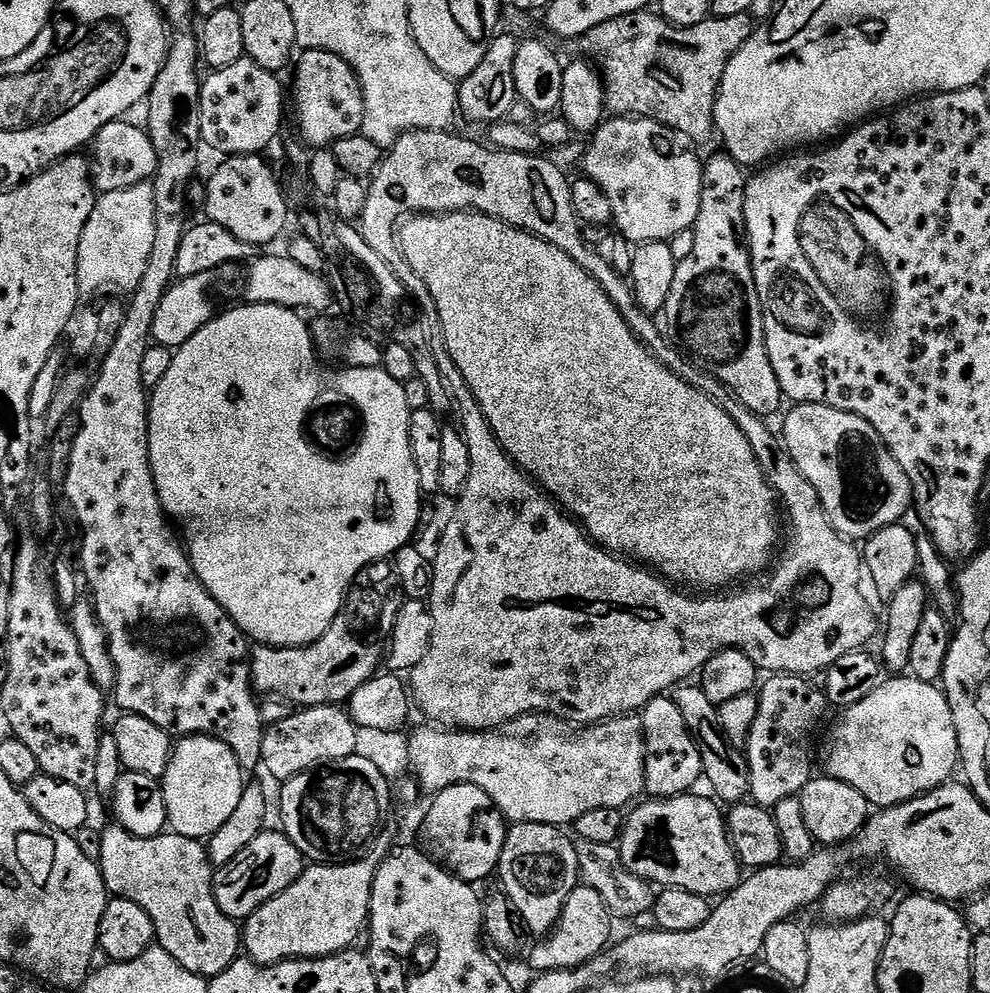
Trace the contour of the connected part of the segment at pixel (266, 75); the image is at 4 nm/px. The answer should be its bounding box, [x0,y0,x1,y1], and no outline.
[200,58,284,157]

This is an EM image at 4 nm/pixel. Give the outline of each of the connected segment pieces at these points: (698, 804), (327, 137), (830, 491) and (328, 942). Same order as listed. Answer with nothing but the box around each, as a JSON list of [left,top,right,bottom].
[[618,795,742,898],[295,48,364,150],[782,404,914,542],[242,854,381,964]]

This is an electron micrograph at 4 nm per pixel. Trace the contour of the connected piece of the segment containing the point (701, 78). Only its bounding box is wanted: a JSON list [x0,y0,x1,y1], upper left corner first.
[576,10,756,142]

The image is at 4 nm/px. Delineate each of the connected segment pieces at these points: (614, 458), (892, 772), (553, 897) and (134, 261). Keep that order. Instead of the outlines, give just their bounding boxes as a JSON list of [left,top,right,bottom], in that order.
[[398,210,778,590],[823,674,960,809],[498,824,581,938],[78,183,154,298]]

